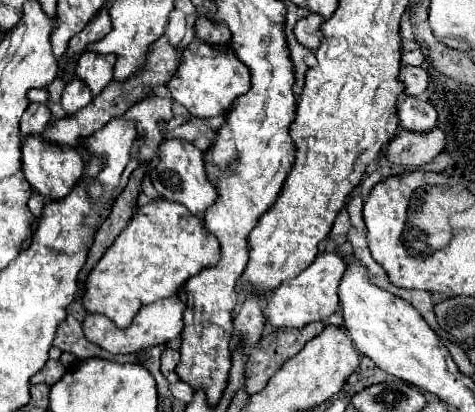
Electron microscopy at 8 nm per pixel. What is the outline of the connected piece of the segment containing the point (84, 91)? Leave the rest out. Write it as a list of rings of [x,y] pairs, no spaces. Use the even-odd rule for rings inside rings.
[[[74,74],[74,78],[66,84],[66,88],[64,88],[64,92],[62,92],[62,108],[64,108],[68,114],[74,114],[74,112],[78,112],[80,108],[84,108],[90,100],[92,100],[90,88],[88,88],[86,84],[82,84],[82,80]]]

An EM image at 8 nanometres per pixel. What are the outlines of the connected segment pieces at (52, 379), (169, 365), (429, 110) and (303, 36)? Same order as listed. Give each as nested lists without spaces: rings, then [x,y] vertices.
[[[48,360],[48,362],[44,364],[44,368],[30,378],[30,384],[40,384],[40,382],[44,382],[44,384],[52,386],[52,384],[56,384],[56,382],[64,376],[64,372],[66,372],[66,370],[64,370],[64,366],[62,366],[58,360]]]
[[[168,346],[168,348],[164,350],[164,354],[162,354],[162,374],[166,376],[166,380],[168,380],[170,384],[176,384],[176,382],[180,380],[178,374],[174,372],[178,362],[180,362],[180,352]]]
[[[406,96],[398,104],[398,122],[408,132],[430,132],[436,126],[434,106],[422,96]]]
[[[308,14],[306,18],[298,20],[298,24],[294,28],[298,42],[310,50],[316,50],[322,42],[322,30],[320,30],[322,22],[324,22],[324,18],[318,14]]]

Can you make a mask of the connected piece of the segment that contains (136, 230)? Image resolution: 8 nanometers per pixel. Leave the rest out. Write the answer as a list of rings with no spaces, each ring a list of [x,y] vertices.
[[[164,198],[152,200],[146,206],[140,206],[130,224],[122,230],[122,234],[114,240],[114,244],[106,250],[106,254],[100,258],[100,262],[94,266],[94,270],[88,274],[86,280],[86,292],[82,296],[82,304],[88,312],[100,312],[106,314],[118,328],[126,328],[130,324],[130,318],[138,312],[140,306],[152,304],[160,298],[170,298],[178,292],[178,288],[198,274],[202,268],[210,268],[218,264],[220,260],[220,244],[214,240],[206,228],[202,218],[192,216],[186,206],[178,202],[170,202]]]

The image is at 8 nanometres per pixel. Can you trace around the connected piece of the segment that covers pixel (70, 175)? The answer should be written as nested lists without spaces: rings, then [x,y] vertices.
[[[30,136],[22,144],[22,170],[32,190],[36,190],[46,200],[60,200],[84,178],[84,160],[78,150],[72,150],[68,146],[60,148],[56,144],[46,144],[38,136]]]

